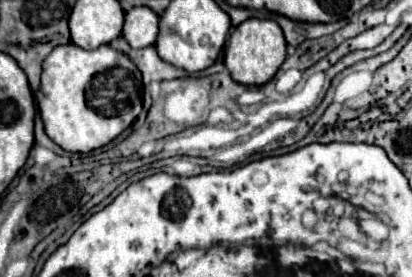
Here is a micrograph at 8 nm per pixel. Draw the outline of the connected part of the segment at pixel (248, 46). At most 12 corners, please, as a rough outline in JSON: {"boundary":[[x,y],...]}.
{"boundary":[[246,19],[226,41],[224,65],[242,85],[264,85],[286,59],[282,29]]}

